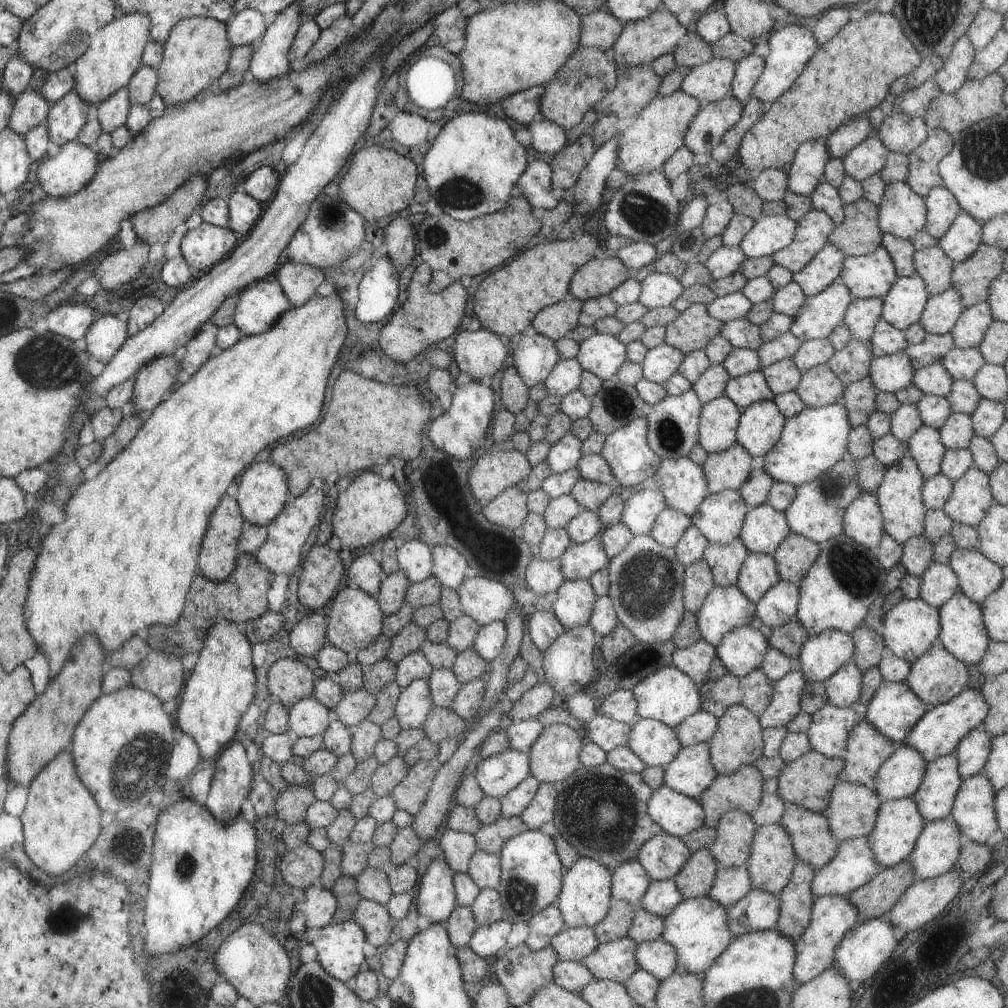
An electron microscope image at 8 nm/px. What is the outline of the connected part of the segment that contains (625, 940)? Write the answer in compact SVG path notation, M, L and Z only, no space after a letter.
M625 936L606 943L600 943L591 954L578 962L585 966L593 979L607 979L622 983L639 966L635 964L637 943Z

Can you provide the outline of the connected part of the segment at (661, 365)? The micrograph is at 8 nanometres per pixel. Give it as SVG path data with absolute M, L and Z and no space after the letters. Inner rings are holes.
M665 343L658 344L648 349L640 362L642 377L657 384L664 384L669 376L677 373L683 357L680 350Z

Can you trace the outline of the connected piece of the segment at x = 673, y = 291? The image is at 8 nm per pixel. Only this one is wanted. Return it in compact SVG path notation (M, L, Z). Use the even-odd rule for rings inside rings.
M655 272L642 278L639 286L641 294L636 301L647 309L669 306L684 289L675 277Z

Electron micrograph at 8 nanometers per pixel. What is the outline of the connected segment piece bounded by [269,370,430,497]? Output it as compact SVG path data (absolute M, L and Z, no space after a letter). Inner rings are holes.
M345 370L331 384L329 402L321 422L313 426L313 432L307 432L305 438L287 438L287 442L278 443L269 452L270 463L285 473L289 497L296 497L311 484L313 478L324 480L331 472L342 478L355 470L365 470L380 460L407 462L421 452L422 433L429 423L429 407L430 404L421 399L419 390L412 384L382 383Z

